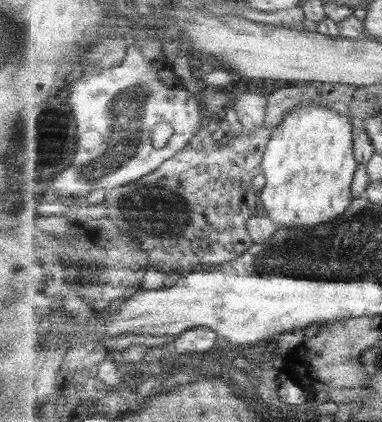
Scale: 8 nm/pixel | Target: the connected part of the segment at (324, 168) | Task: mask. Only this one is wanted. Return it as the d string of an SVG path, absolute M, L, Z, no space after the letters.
M326 103L300 105L294 111L288 111L284 121L274 131L262 160L263 173L267 177L267 186L260 194L262 210L278 225L278 230L327 224L350 209L352 184L359 162L354 143L357 134L352 117L334 111Z

